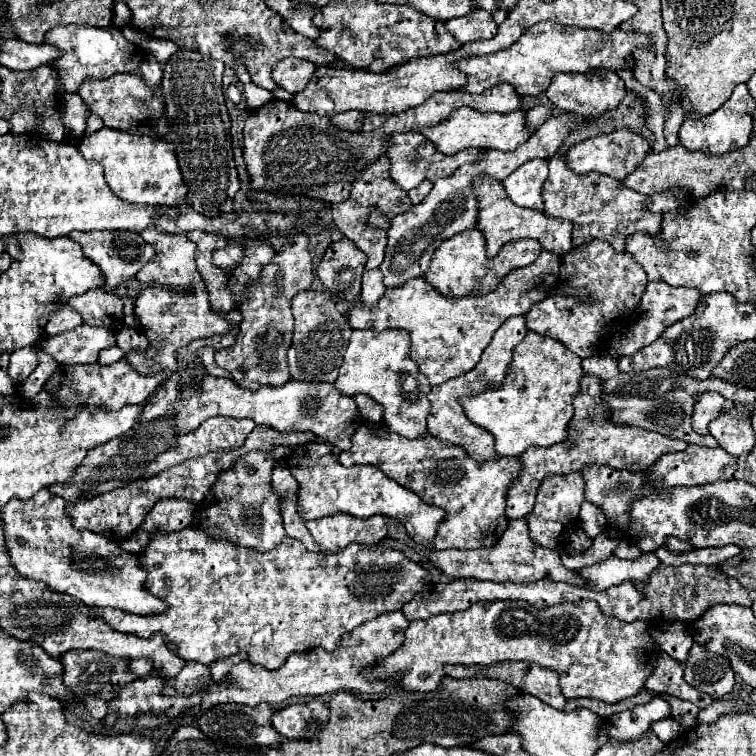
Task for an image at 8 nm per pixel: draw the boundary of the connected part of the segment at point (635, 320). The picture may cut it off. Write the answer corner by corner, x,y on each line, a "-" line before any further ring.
650,281
648,287
646,287
646,291
644,291
644,295
642,295
642,301
638,303
640,307
638,307
638,309
632,313
632,317
628,319
628,329
624,329
620,335
616,335
616,337
612,339
610,349
608,349
610,355
618,359
618,357
622,357
622,355
632,355
632,353
640,351
642,347
650,345
654,339
660,337
660,333
662,333
668,325
672,325
672,323
676,323
676,321
680,321
680,319
692,315
694,309
696,309
698,299
700,299
700,293
698,293
696,289
670,287
670,285
662,283
662,281
660,281
660,283

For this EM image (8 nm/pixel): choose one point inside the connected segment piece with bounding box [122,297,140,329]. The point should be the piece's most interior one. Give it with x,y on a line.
130,319

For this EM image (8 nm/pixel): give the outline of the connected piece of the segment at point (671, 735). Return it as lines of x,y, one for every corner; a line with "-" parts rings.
664,719
664,721
652,723
652,731
658,735
662,743
670,743
672,739
676,739
682,733
682,727
674,719

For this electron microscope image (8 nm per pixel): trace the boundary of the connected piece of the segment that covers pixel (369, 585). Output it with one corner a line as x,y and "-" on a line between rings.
182,529
182,531
176,531
172,535
152,535
152,543
148,543
148,547
140,553
140,567
144,567
148,571
148,577
146,577
146,589
164,599
164,603
168,605
166,611
162,613
154,613
154,615
134,615
134,613
126,613
122,609
94,609
94,617
98,619
104,619
112,629
120,631
120,633
132,633
136,637
152,637
154,633
156,635
162,635
164,641
168,643
168,647
172,647
172,651
176,649
176,653
184,659
184,661
198,661
198,663
204,663
204,665
212,665
214,661
218,659
226,659
226,657
234,657
238,653
244,653
246,659
252,663
252,665
262,665
264,669
278,669
284,665
284,661
288,659
288,655
294,652
306,651
306,649
314,649
314,647
324,647
326,651
334,651
340,637
348,631
352,631
354,627
362,625
364,621
370,621
370,619
376,619
378,615
382,613
388,613
388,611
400,611
404,607
404,603
412,601
412,597
416,593
420,593
426,585
428,585
428,569
424,569
422,565
418,563
412,563
406,559
406,555
402,551
394,551
394,549
382,549
382,547
364,547
364,545
358,545
358,543
352,543
348,545
346,549
342,549
340,553
312,553
304,547
304,543
292,539
292,537
286,537
274,551
268,551
268,553
260,553
260,551
252,551
252,549
244,549
244,547
238,547
238,545
232,545
228,543
226,539
212,539
208,537
204,531
194,531
194,529

